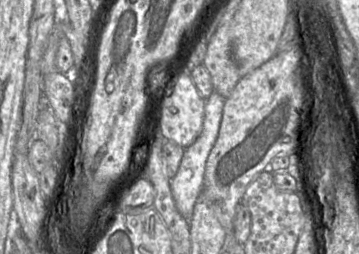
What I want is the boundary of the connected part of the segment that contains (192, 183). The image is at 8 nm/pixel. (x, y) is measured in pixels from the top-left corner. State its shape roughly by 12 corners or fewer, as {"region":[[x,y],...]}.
{"region":[[226,98],[205,100],[202,132],[185,148],[171,191],[190,220],[204,190],[208,156]]}

